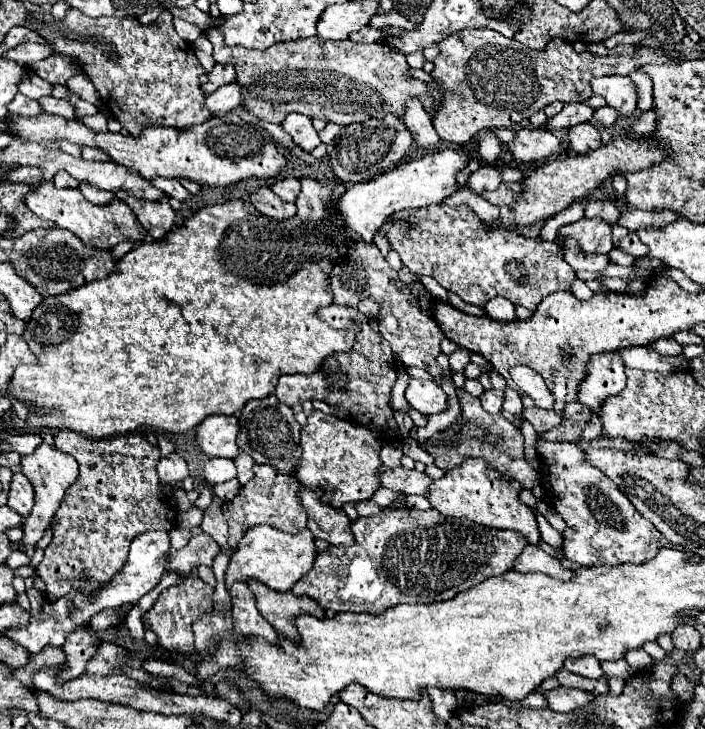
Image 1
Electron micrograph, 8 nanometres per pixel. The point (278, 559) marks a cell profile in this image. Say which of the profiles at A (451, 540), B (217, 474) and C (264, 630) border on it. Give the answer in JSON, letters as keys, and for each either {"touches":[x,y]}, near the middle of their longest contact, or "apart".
{"A":{"touches":[308,572]},"B":"apart","C":{"touches":[237,581]}}

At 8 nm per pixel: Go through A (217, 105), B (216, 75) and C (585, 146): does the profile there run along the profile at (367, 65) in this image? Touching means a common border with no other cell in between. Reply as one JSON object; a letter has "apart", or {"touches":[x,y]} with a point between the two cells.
{"A":{"touches":[241,91]},"B":{"touches":[232,65]},"C":"apart"}

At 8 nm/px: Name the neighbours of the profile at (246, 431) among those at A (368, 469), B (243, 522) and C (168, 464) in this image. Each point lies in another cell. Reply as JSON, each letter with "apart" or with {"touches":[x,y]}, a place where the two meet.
{"A":{"touches":[300,454]},"B":{"touches":[277,471]},"C":"apart"}

